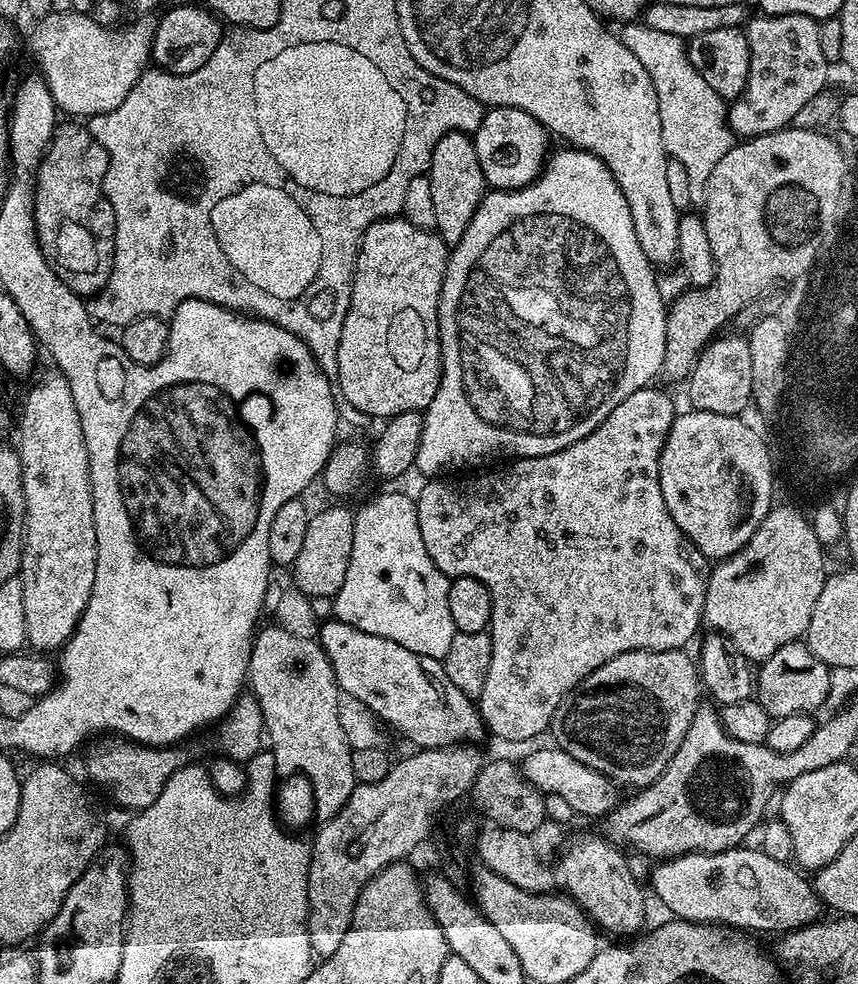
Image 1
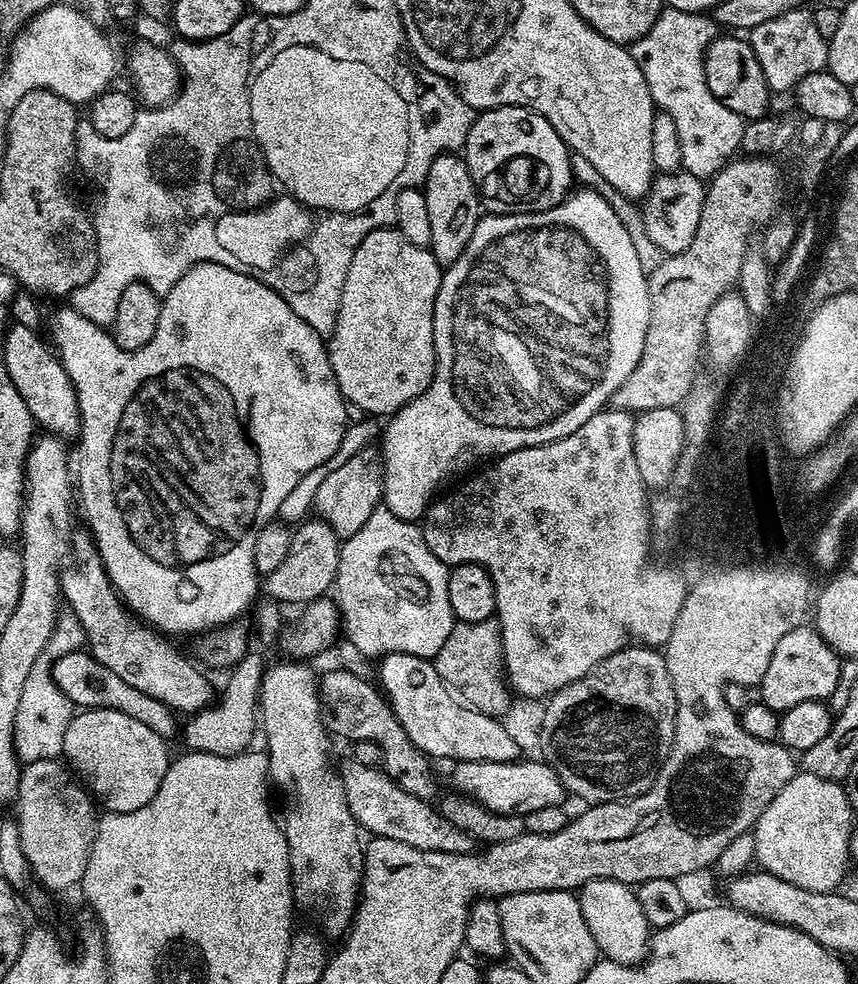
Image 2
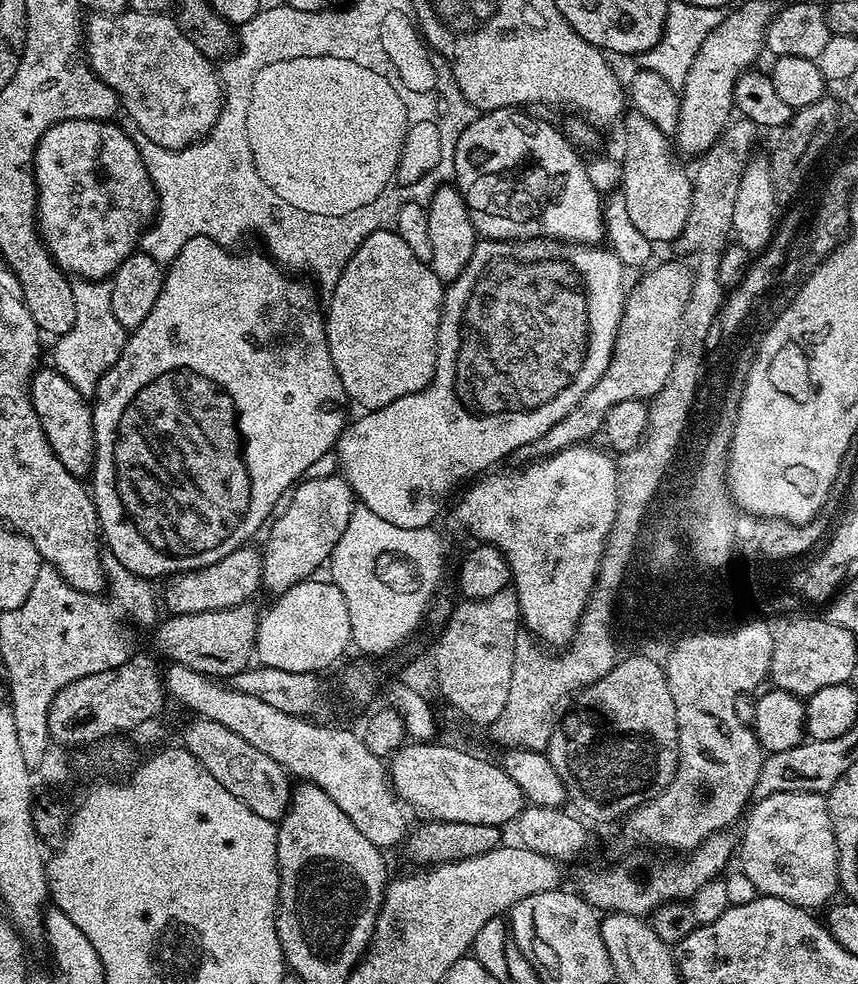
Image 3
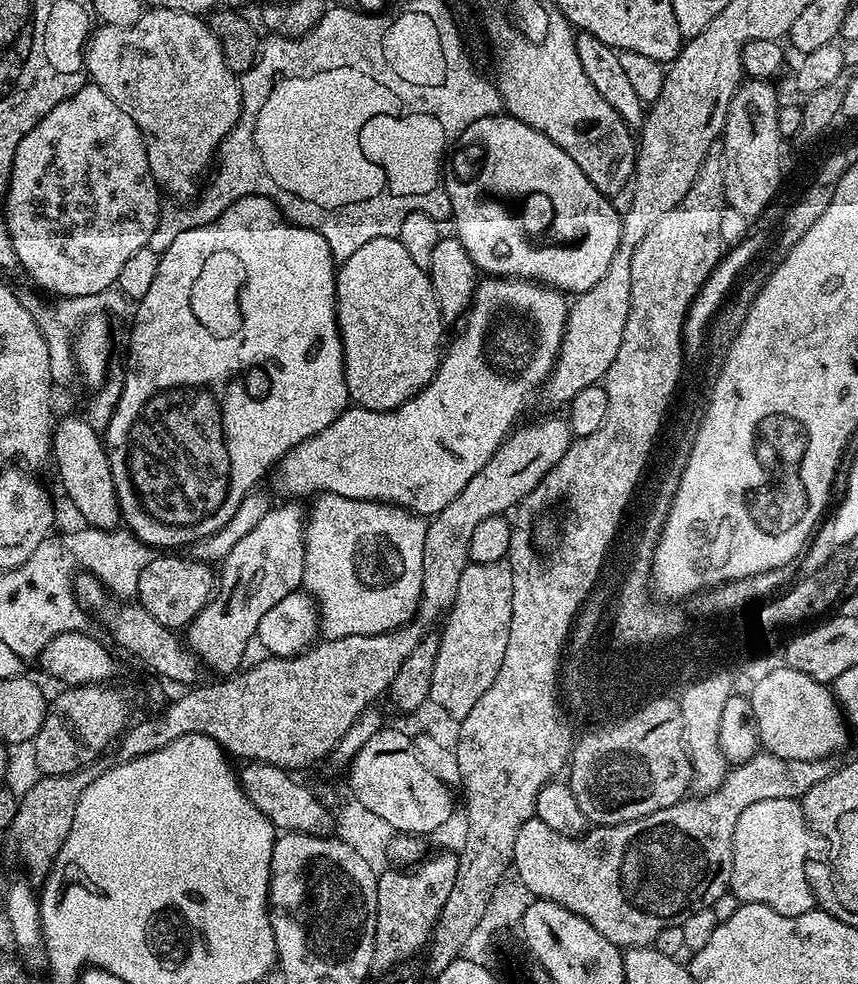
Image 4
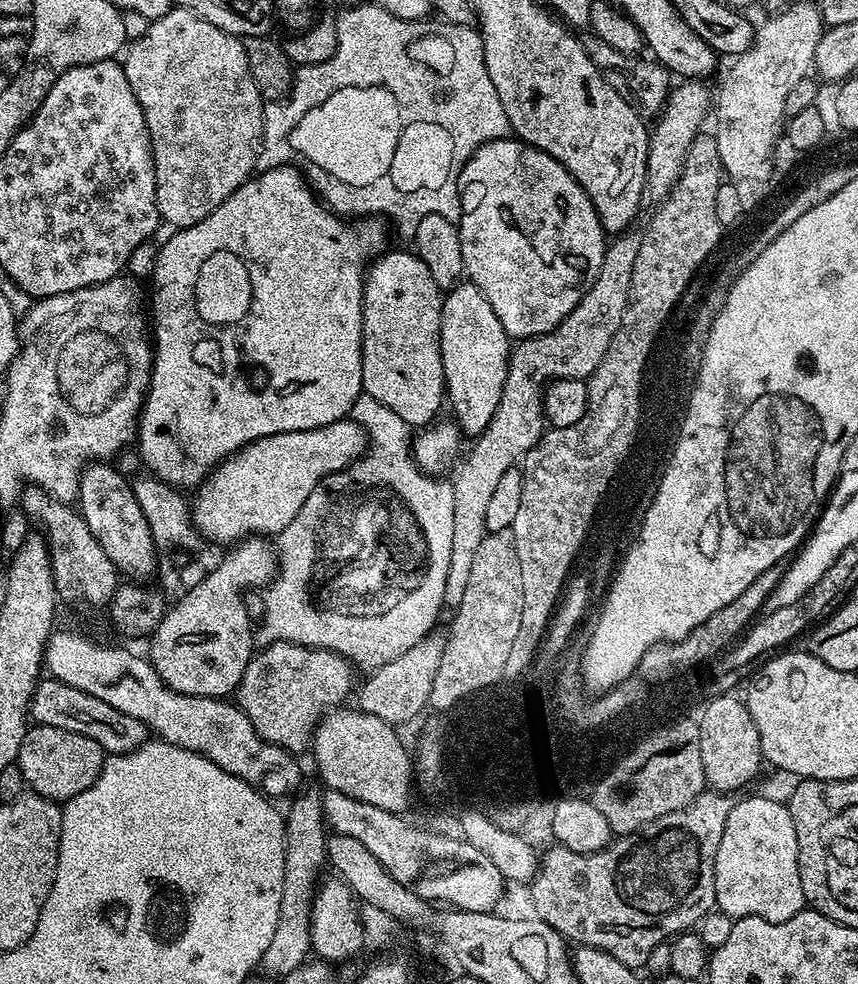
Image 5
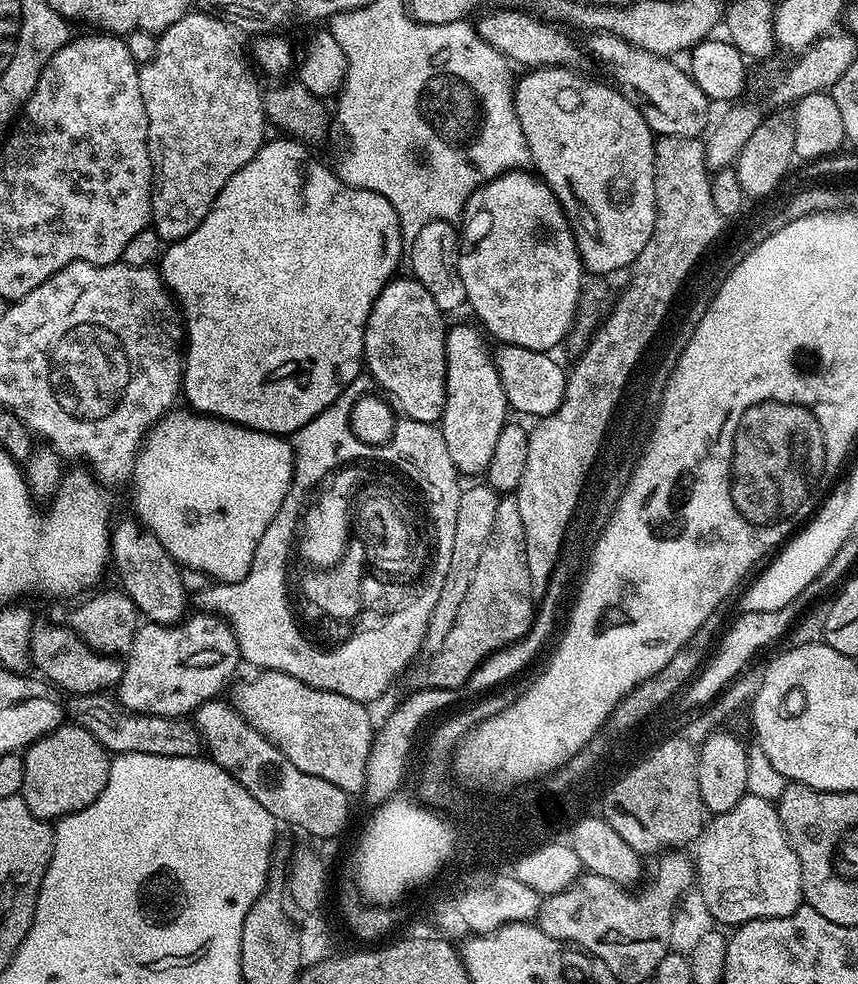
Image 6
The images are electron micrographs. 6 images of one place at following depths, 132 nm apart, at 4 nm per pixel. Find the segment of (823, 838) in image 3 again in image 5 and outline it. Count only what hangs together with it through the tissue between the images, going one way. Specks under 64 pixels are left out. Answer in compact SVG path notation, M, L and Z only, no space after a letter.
M748 796L733 803L714 858L714 890L716 908L733 918L757 916L770 922L786 922L786 918L794 918L794 914L805 911L799 878L798 838L794 834L794 822L788 813L787 803L780 801L779 804L768 796Z

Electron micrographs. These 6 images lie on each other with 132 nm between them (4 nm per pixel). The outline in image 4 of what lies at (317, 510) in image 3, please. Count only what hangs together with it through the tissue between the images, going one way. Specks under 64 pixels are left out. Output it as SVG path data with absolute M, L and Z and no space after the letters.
M284 503L288 504L281 508L269 507L258 526L223 556L221 568L218 568L218 583L207 606L186 629L187 647L202 661L205 669L220 672L216 674L235 673L245 663L248 643L253 643L258 624L266 612L304 583L306 512L296 505L299 503Z

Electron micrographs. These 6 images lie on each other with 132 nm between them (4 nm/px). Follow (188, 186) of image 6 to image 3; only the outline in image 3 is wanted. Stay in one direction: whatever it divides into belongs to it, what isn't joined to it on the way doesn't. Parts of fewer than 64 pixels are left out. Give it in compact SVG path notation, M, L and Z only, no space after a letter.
M125 10L119 16L107 16L101 12L89 15L86 20L86 63L92 69L94 75L112 91L119 107L121 104L128 111L129 118L136 123L137 129L135 131L139 135L150 138L150 142L154 142L158 146L163 148L188 148L196 141L204 139L218 122L222 107L222 85L217 69L214 67L213 61L202 55L198 46L194 46L192 39L182 34L182 30L176 25L175 19L171 15L162 12L155 12L154 14L136 13L131 10Z

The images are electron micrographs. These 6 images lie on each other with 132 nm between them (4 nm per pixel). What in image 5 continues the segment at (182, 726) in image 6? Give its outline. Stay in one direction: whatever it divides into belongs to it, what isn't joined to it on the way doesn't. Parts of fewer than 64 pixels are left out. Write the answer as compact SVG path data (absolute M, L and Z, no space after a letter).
M53 678L41 679L37 684L32 695L30 716L37 725L54 726L58 730L70 730L74 734L82 734L98 742L98 746L108 754L132 752L150 740L148 727L138 718L132 718L114 709L109 703L102 702L101 698Z

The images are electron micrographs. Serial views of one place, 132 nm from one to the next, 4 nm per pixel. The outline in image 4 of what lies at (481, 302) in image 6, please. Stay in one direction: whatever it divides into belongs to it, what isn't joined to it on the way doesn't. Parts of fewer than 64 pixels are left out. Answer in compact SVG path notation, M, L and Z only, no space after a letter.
M501 114L478 118L478 122L470 122L470 126L466 126L466 130L462 130L462 134L451 145L450 159L444 168L444 185L452 203L451 219L456 220L454 235L462 242L462 246L466 246L466 254L470 254L477 269L489 277L531 280L546 284L549 288L558 288L565 294L579 294L590 290L590 286L594 286L594 282L598 282L602 274L606 274L607 268L610 267L610 258L614 258L618 250L622 216L618 208L616 212L615 206L612 205L615 203L609 197L603 196L594 186L594 182L590 182L590 178L586 178L582 170L578 170L578 162L574 162L574 158L570 158L570 154L562 150L562 146L550 142L546 134L534 130L534 126L526 126L526 122L518 122L518 118L513 116Z

